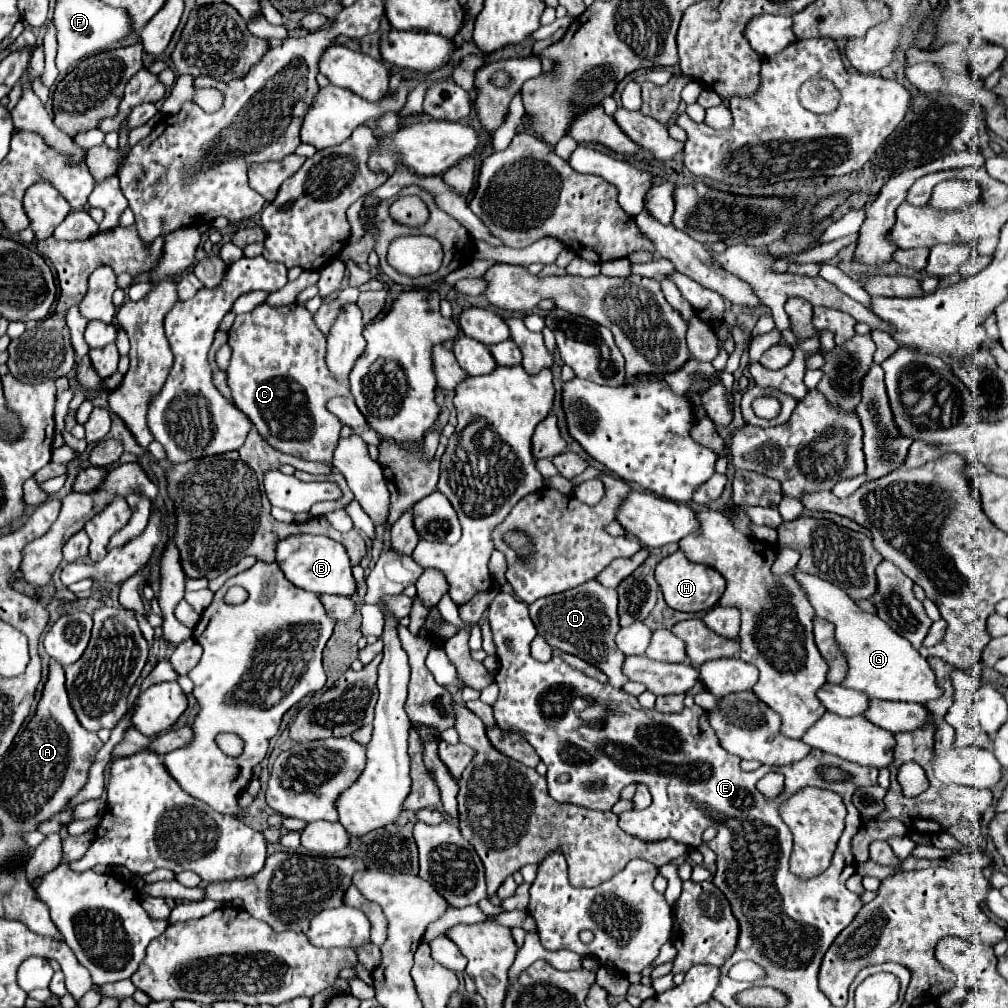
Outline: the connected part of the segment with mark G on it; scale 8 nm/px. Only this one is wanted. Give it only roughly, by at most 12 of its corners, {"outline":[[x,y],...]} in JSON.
{"outline":[[792,569],[834,623],[844,687],[926,703],[942,689],[928,661],[830,581]]}

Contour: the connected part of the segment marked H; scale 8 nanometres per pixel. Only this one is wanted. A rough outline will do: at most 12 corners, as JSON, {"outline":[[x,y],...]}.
{"outline":[[680,551],[656,565],[668,607],[712,609],[726,581]]}

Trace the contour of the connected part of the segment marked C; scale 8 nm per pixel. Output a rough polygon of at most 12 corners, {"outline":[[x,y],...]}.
{"outline":[[304,305],[228,331],[236,407],[278,451],[332,467],[346,385]]}

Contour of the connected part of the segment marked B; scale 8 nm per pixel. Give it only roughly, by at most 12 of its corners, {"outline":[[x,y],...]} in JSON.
{"outline":[[318,535],[278,543],[286,579],[318,595],[354,595],[342,543]]}

